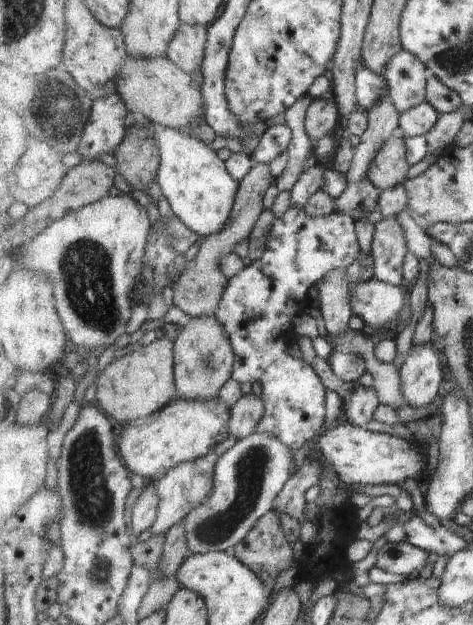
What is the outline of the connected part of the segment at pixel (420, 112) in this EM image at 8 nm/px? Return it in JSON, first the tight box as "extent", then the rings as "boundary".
{"extent":[401,102,443,137],"boundary":[[[422,102],[401,115],[401,131],[404,137],[430,135],[443,116],[428,102]]]}

